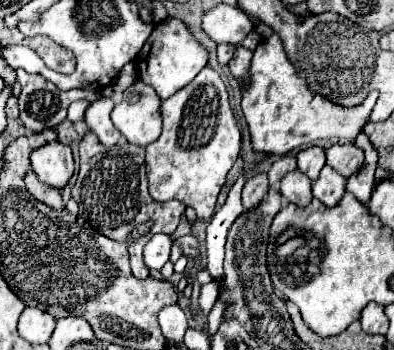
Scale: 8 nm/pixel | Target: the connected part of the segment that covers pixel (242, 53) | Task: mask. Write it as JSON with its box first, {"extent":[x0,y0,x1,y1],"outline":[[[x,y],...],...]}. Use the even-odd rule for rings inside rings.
{"extent":[230,44,252,82],"outline":[[[238,44],[238,50],[236,50],[236,54],[234,54],[234,58],[230,60],[230,72],[232,72],[232,76],[234,78],[238,78],[238,82],[242,80],[242,82],[248,82],[248,72],[250,72],[250,60],[252,60],[252,52],[250,50],[246,50],[246,48],[242,48],[240,44]]]}

